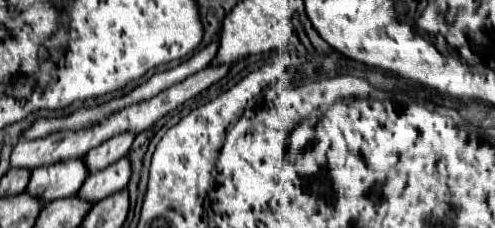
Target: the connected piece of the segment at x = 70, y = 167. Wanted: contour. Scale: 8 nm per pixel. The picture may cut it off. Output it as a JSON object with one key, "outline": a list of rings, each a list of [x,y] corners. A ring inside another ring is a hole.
{"outline":[[[81,158],[69,162],[57,162],[53,166],[41,166],[31,172],[25,192],[39,200],[51,202],[77,194],[87,178],[87,170]]]}

